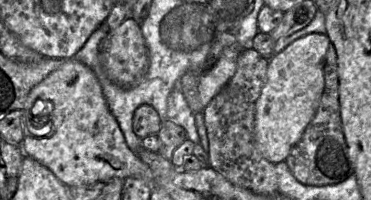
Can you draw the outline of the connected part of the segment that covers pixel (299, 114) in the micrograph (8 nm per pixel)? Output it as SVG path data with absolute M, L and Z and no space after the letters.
M327 34L303 36L268 63L266 80L255 104L254 135L259 153L273 164L285 162L313 119L324 91L324 63L331 41Z

